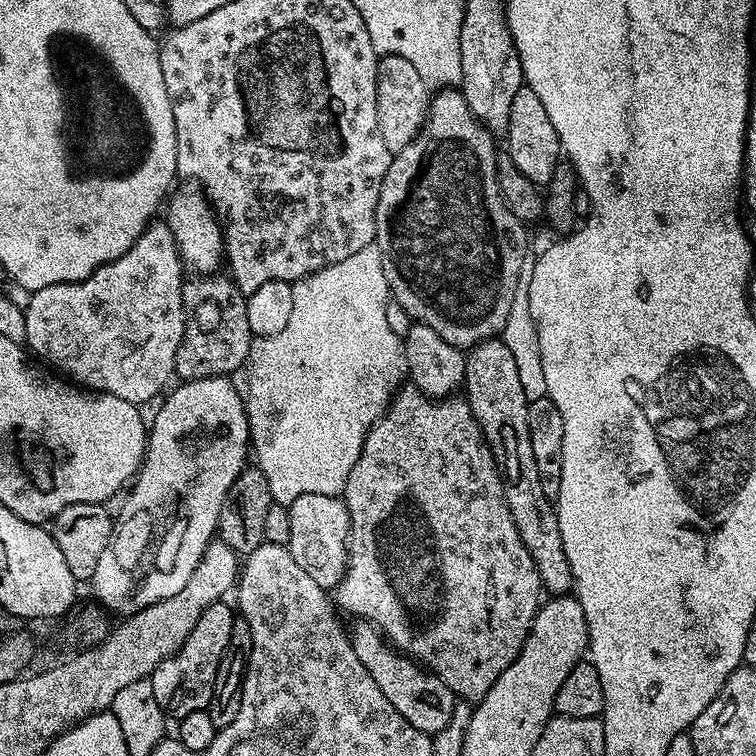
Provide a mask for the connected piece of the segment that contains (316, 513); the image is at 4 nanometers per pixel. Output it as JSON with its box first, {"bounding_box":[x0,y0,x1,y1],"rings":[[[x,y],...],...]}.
{"bounding_box":[286,494,352,590],"rings":[[[302,494],[291,500],[287,510],[290,516],[290,540],[286,547],[294,562],[298,562],[298,566],[302,566],[302,570],[306,570],[306,574],[318,582],[318,586],[326,590],[335,589],[348,569],[348,537],[352,535],[348,507],[340,496]]]}

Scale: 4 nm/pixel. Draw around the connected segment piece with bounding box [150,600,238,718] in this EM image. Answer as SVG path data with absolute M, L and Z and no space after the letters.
M215 600L202 610L202 618L198 618L194 630L190 630L190 638L186 638L177 652L152 671L150 679L154 686L154 698L158 698L158 706L165 717L179 718L207 709L214 694L214 678L218 674L222 654L226 654L226 646L230 646L230 630L234 630L237 618L233 605L231 608L228 602Z

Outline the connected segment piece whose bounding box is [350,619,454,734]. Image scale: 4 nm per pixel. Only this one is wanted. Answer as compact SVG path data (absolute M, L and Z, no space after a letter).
M357 619L356 625L350 628L350 639L354 646L354 654L358 654L358 662L366 666L370 678L378 682L378 690L386 694L386 700L410 726L429 734L437 734L453 723L452 700L454 693L445 686L439 676L416 663L411 656L405 656L382 635L375 624L367 620Z

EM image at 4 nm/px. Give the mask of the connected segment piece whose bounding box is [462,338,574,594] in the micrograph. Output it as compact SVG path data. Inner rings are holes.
M503 338L483 340L481 344L475 344L473 348L467 349L464 357L462 392L479 427L486 426L486 404L492 402L494 410L498 408L496 420L510 420L510 426L514 426L516 434L520 436L522 458L528 460L528 484L512 488L510 500L506 500L506 506L514 518L514 526L518 526L518 534L526 550L530 550L530 558L534 560L534 566L538 570L543 591L548 594L571 593L574 585L570 562L562 546L562 530L558 530L558 518L553 501L548 500L546 494L542 494L538 466L534 463L534 450L530 447L530 426L524 426L528 420L530 402L522 391L522 381L518 378L518 366L514 363L514 358ZM484 388L492 388L492 390L484 390Z

